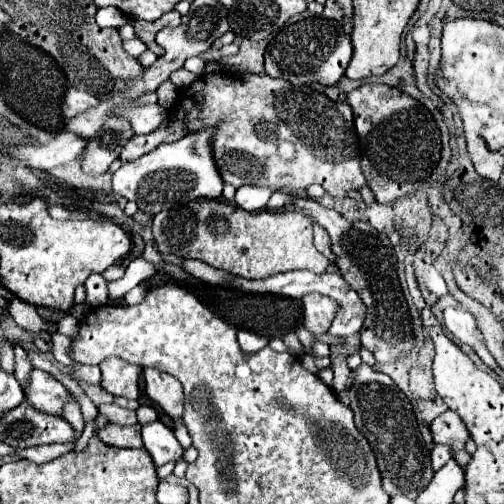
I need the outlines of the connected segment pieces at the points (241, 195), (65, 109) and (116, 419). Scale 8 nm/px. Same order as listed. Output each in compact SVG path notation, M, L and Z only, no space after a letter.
M244 185L236 191L236 205L244 211L250 211L250 213L258 213L262 209L266 209L270 197L272 197L272 189L270 187L256 187L256 185Z
M70 87L68 93L66 93L66 99L62 103L62 115L64 117L74 117L76 113L94 107L96 103L98 103L98 99L94 95L90 95L88 91L80 91L80 89Z
M116 403L102 405L98 411L102 415L106 415L108 421L112 421L112 423L120 423L120 425L134 425L136 423L136 413L134 411L128 411L128 409L122 409Z

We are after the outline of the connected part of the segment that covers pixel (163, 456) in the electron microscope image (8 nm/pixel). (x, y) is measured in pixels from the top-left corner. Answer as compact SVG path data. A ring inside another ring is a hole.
M154 421L154 423L142 427L142 441L144 441L144 449L152 455L156 467L160 467L168 461L182 459L182 447L176 441L172 429L168 429L160 421Z

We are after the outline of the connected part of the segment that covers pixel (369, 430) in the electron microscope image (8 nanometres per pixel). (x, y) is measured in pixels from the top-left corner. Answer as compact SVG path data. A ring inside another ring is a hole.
M364 363L354 371L354 375L354 385L348 391L350 407L354 411L354 423L358 431L366 435L376 455L384 491L388 495L402 493L408 499L416 499L418 493L432 479L434 471L430 467L430 451L424 445L416 425L412 405L388 375L382 375Z

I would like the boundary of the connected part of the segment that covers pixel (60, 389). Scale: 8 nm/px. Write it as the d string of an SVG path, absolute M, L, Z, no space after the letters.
M32 369L28 383L22 385L22 391L26 393L26 399L36 411L52 415L60 415L62 405L70 399L70 393L60 381L38 369Z

